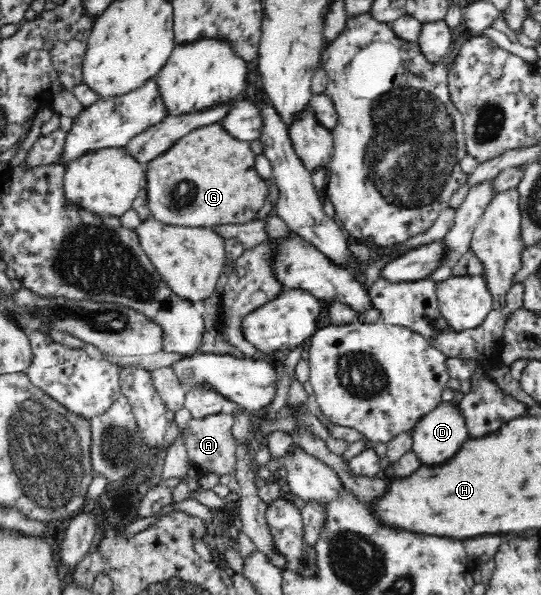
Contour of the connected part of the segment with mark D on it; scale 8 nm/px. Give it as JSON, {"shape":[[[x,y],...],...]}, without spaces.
{"shape":[[[452,400],[439,402],[429,413],[419,418],[412,430],[412,449],[425,465],[449,461],[449,457],[454,457],[454,453],[470,438],[465,416],[459,404]]]}

